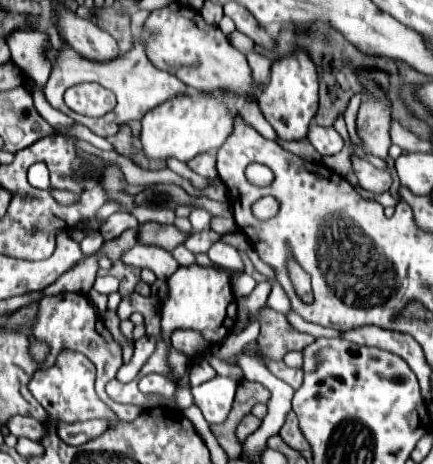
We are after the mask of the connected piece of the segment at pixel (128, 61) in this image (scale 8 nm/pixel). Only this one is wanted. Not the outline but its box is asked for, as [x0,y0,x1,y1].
[41,38,187,136]

